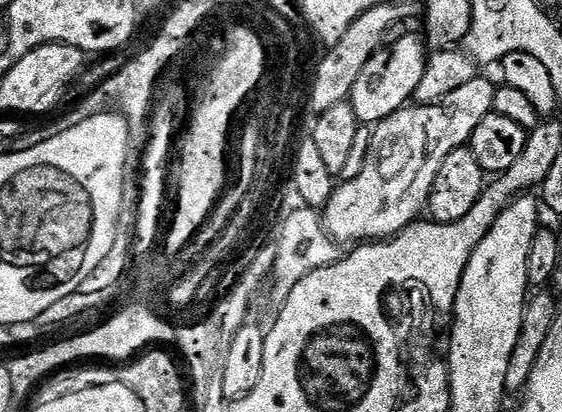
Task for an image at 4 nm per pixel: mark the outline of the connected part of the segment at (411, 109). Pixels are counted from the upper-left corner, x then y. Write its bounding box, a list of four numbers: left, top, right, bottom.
[322,75,497,243]

